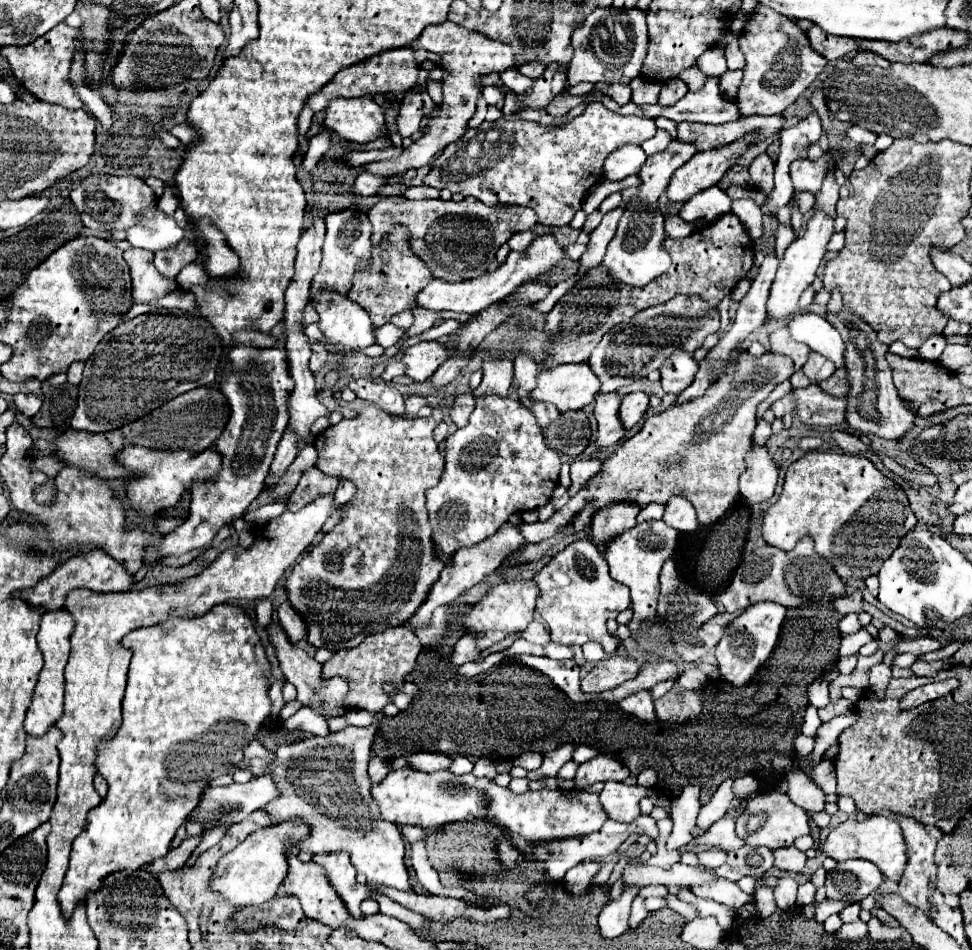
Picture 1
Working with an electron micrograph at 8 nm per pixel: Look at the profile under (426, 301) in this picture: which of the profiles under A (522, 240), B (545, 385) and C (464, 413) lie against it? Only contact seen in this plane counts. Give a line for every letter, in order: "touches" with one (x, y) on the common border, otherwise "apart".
A: touches (524, 249)
B: apart
C: apart

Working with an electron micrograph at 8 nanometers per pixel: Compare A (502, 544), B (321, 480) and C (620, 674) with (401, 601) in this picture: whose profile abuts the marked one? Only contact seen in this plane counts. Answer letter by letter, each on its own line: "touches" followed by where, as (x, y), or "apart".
A: touches (424, 597)
B: touches (325, 473)
C: apart

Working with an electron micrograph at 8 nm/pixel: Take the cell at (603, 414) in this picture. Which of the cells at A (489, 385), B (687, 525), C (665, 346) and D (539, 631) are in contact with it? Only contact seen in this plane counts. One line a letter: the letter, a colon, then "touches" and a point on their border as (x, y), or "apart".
A: apart
B: apart
C: touches (608, 391)
D: apart

